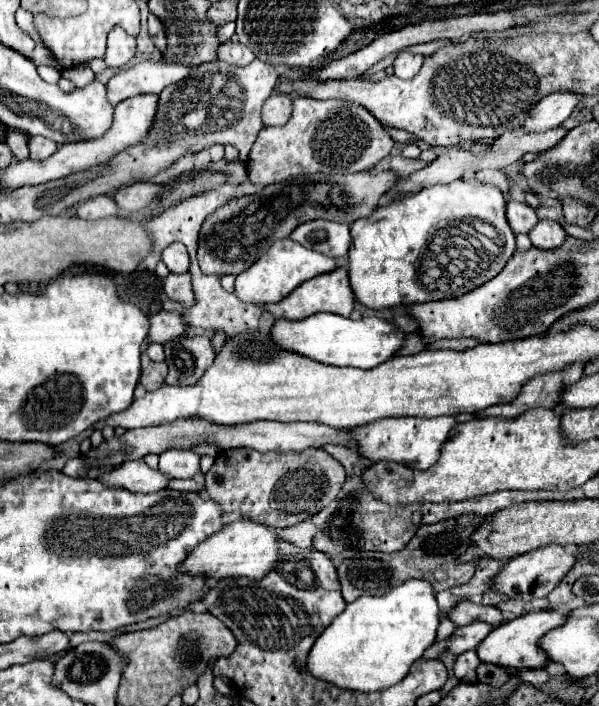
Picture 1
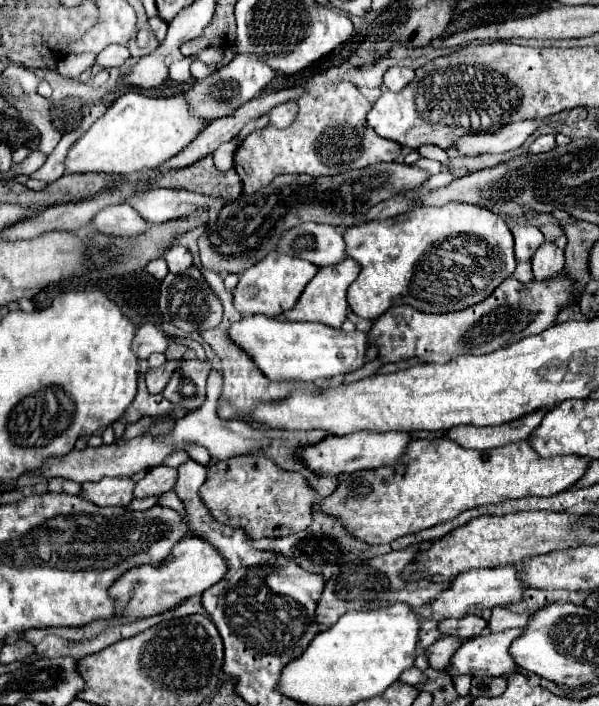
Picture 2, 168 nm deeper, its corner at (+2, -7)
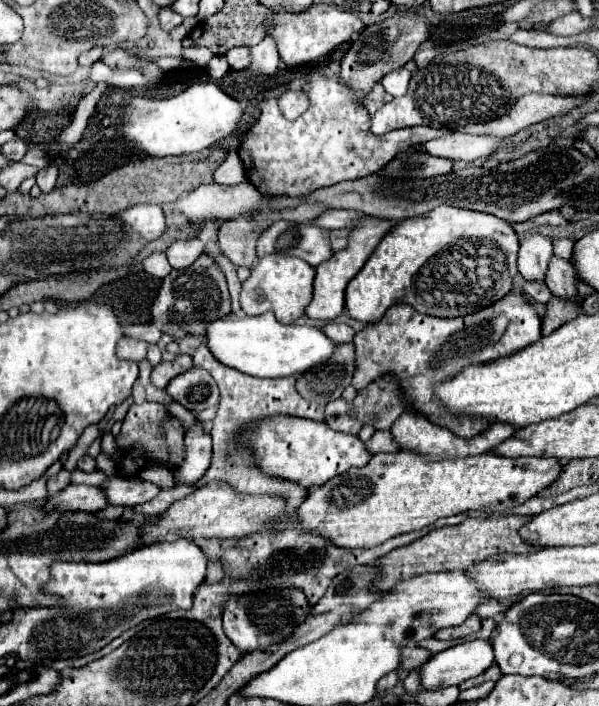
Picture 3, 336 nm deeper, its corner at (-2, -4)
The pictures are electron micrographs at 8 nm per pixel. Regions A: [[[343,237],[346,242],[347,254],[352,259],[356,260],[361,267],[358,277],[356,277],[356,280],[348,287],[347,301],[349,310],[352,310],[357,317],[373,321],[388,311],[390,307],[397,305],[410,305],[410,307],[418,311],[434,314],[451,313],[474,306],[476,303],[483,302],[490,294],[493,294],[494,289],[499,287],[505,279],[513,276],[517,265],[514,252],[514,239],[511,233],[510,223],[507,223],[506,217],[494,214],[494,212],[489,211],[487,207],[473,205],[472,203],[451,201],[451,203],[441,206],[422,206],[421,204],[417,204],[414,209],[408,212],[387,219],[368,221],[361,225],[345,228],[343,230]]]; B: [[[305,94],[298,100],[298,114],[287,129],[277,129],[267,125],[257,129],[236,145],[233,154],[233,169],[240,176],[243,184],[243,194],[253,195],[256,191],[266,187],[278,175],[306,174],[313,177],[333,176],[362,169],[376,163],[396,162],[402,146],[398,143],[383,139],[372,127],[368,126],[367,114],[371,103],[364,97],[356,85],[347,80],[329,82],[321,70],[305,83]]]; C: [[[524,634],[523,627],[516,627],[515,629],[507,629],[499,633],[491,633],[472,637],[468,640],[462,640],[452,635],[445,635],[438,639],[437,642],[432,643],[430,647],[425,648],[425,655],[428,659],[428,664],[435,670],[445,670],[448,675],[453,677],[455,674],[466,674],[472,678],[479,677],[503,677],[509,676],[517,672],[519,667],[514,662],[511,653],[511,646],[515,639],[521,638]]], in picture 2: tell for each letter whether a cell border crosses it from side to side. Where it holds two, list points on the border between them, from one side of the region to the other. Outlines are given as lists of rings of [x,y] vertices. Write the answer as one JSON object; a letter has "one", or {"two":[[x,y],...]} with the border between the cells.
{"A":"one","B":"one","C":{"two":[[463,640],[453,653],[445,670]]}}

